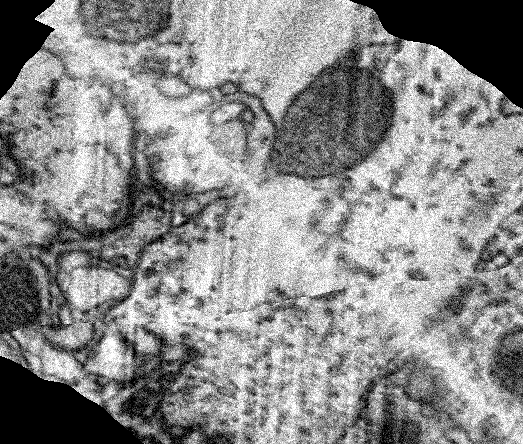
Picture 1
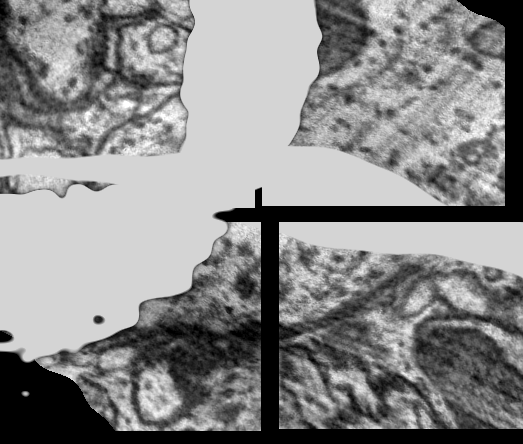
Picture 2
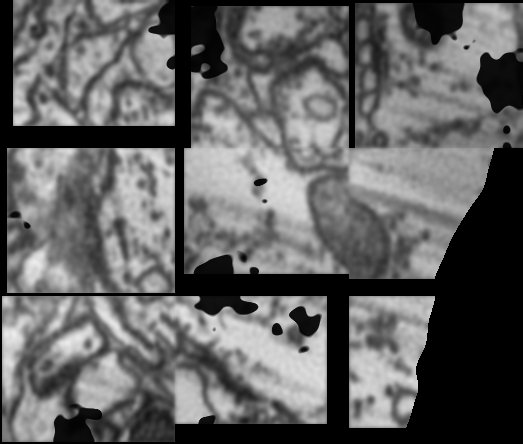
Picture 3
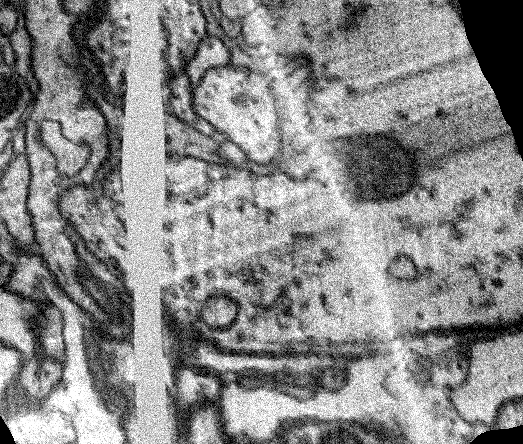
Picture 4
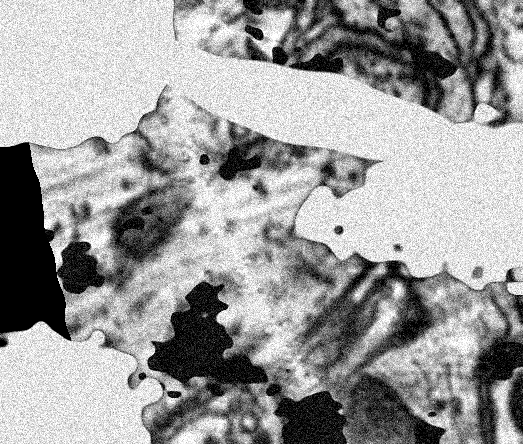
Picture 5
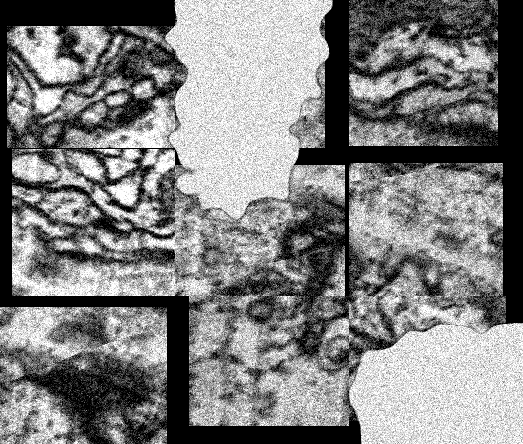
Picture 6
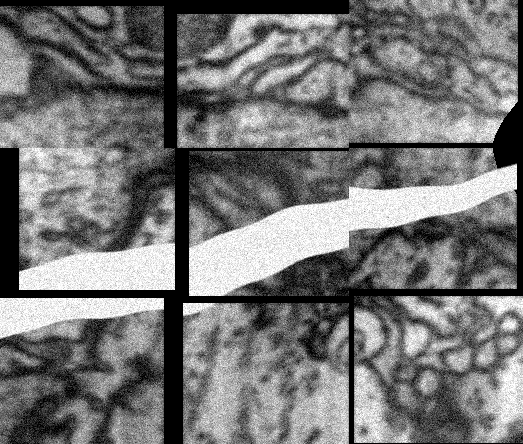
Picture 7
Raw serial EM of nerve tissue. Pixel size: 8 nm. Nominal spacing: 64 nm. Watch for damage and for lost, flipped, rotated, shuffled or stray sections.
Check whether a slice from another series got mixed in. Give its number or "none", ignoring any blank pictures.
none

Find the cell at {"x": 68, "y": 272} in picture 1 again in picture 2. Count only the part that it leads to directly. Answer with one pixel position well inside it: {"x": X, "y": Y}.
{"x": 22, "y": 136}

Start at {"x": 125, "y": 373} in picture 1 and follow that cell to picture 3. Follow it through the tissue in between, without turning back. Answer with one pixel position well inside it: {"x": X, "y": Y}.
{"x": 86, "y": 61}

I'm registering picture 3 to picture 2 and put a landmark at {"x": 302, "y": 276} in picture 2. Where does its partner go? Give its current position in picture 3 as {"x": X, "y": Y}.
{"x": 194, "y": 259}

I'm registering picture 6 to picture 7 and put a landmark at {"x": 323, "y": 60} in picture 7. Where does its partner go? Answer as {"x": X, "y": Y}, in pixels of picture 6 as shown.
{"x": 476, "y": 108}

